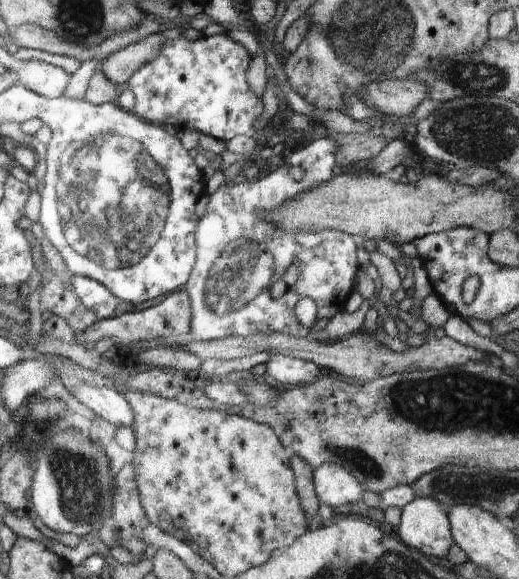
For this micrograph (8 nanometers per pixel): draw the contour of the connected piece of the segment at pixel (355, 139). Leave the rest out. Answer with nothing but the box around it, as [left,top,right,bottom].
[327,132,389,168]

